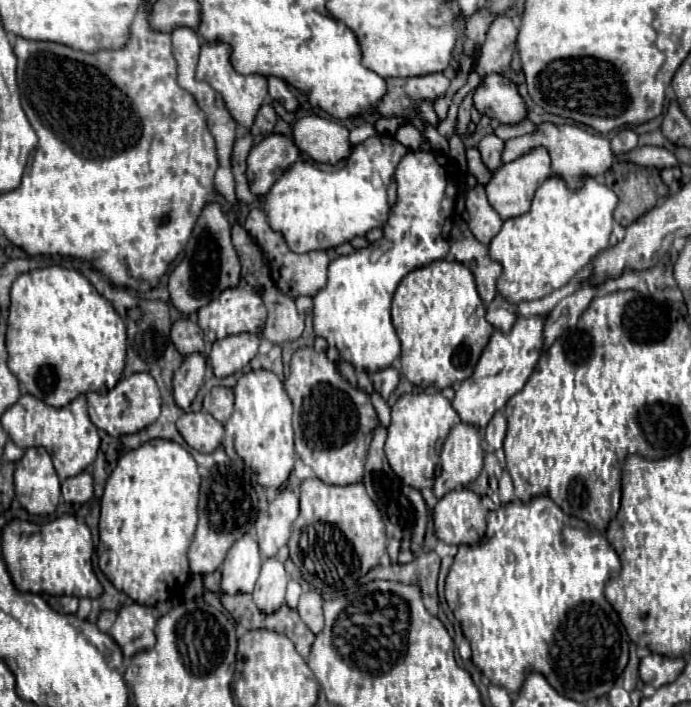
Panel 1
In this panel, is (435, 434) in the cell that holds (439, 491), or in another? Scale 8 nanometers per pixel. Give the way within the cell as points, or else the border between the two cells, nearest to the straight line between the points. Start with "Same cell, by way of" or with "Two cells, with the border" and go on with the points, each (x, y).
Two cells, with the border (433, 488), (443, 444), (450, 431), (461, 422)

